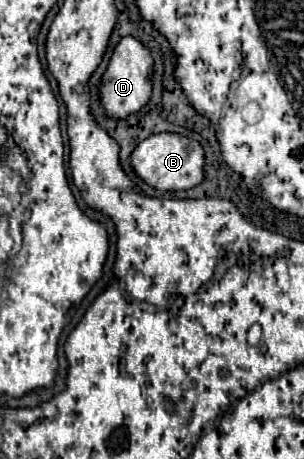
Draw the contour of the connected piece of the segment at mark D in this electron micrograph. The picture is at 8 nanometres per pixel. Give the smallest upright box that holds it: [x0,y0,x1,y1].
[100,36,152,120]

